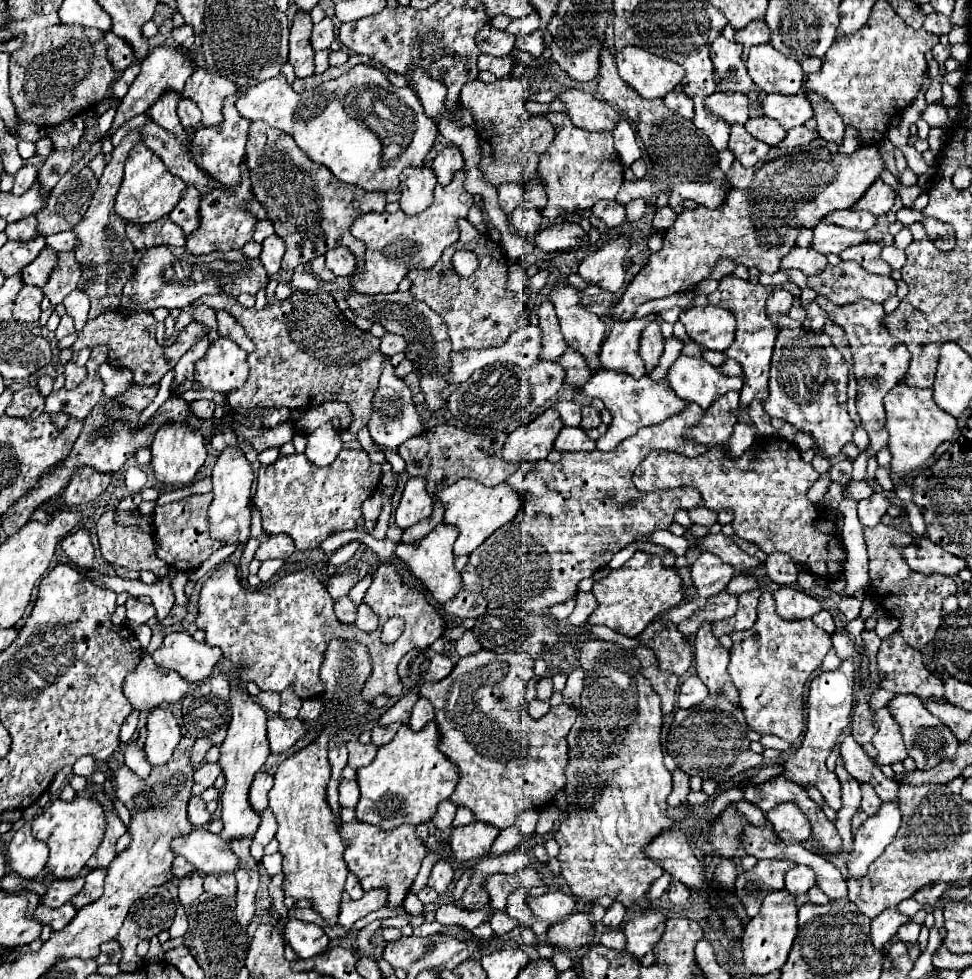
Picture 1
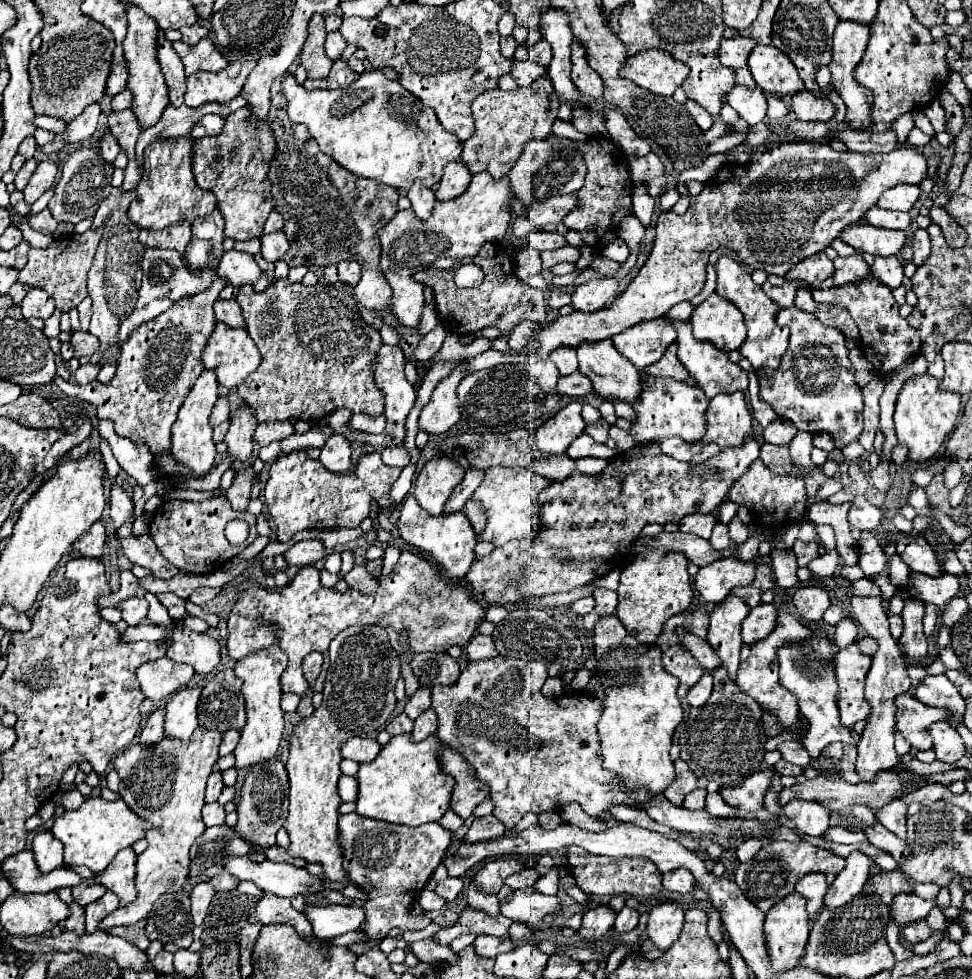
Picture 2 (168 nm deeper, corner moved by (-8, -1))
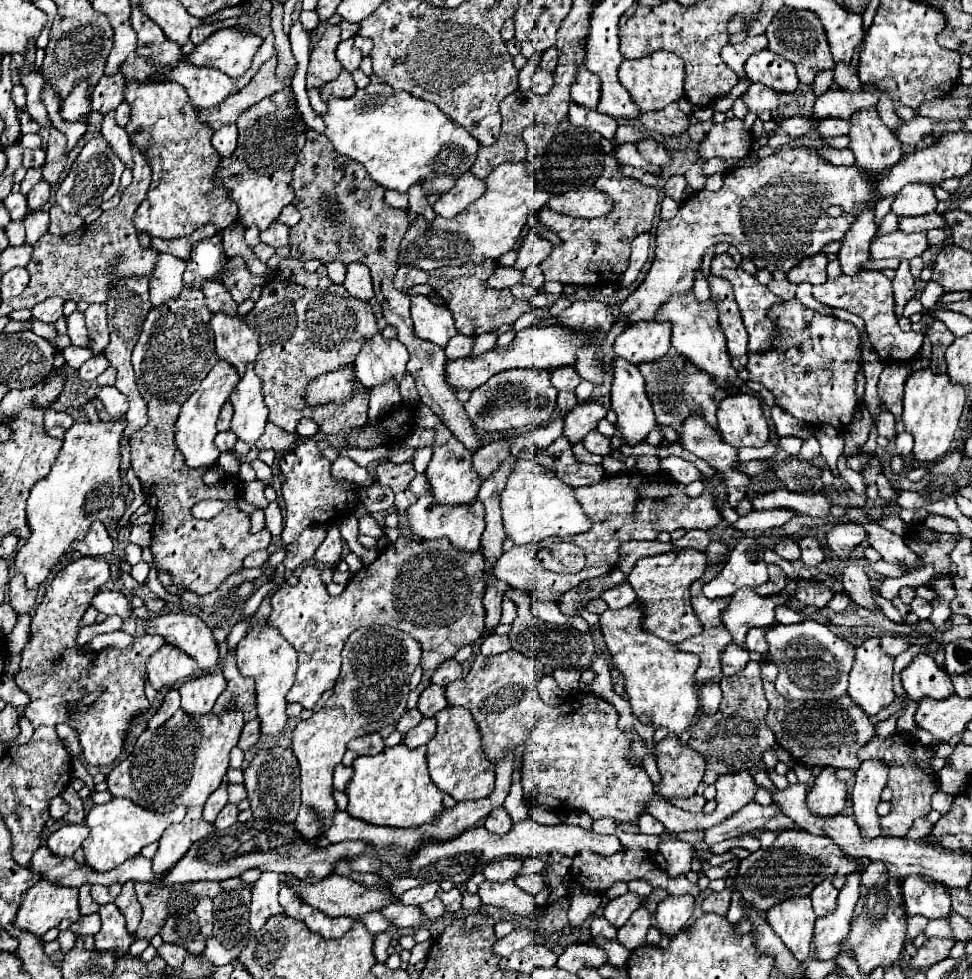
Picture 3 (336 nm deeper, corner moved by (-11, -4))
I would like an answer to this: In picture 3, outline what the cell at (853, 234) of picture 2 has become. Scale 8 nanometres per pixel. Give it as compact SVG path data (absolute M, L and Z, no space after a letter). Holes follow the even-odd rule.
M896 231L892 235L876 237L872 241L870 253L872 253L872 259L890 259L890 257L912 259L922 255L926 249L928 249L928 239L924 231L922 233Z

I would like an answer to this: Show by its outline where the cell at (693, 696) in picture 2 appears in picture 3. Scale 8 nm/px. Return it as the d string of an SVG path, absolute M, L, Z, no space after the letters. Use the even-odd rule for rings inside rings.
M706 681L700 687L700 701L702 701L702 711L706 715L714 715L718 711L718 705L722 701L722 691L716 681Z

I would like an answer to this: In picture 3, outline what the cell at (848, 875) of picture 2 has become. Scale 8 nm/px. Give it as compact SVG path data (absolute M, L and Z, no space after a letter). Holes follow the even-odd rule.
M860 871L846 877L846 887L838 895L838 907L826 919L816 919L814 929L814 955L818 961L834 961L840 953L842 941L846 941L850 931L850 921L854 905L858 901Z

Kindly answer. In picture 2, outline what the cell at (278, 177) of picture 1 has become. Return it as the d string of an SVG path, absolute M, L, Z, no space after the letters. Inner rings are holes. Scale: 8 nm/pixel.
M281 80L275 82L273 86L273 94L271 94L271 108L269 108L269 116L267 116L267 126L271 128L271 132L275 134L275 158L271 160L271 168L269 168L269 182L271 182L271 194L273 194L273 204L275 210L283 216L285 226L283 232L291 244L287 256L283 258L287 262L289 268L293 266L329 266L329 264L337 264L341 260L355 260L361 264L363 274L361 280L355 284L355 296L357 300L369 308L369 310L377 310L383 318L385 324L391 324L399 330L399 334L403 334L403 342L399 344L407 356L411 356L413 348L417 346L417 342L421 340L421 336L413 330L413 328L405 328L401 324L395 322L395 318L391 318L387 312L387 298L391 298L391 288L379 268L379 254L381 254L381 244L377 238L377 230L381 226L385 226L393 214L397 212L397 200L399 194L395 188L379 184L375 180L367 180L367 178L355 178L353 174L349 174L347 170L343 170L333 158L329 158L327 154L323 154L317 146L317 142L309 136L307 128L303 124L291 124L291 120L285 114L285 96L281 94Z

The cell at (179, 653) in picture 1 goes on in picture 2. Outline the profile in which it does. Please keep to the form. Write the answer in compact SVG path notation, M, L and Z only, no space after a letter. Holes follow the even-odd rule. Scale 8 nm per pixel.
M175 628L173 644L167 648L165 656L193 666L197 674L209 674L219 664L219 642L209 634Z

